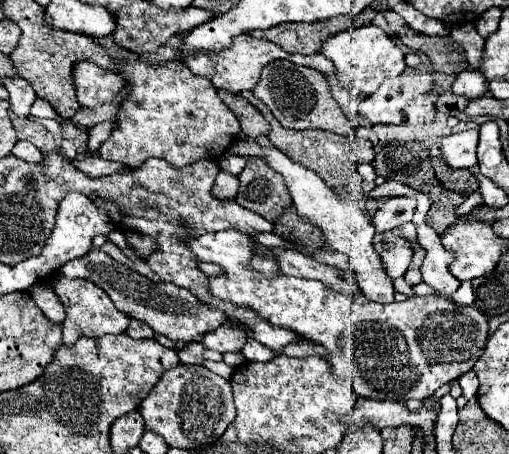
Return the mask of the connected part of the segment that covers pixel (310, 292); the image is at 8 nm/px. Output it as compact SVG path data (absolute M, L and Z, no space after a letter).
M425 221L416 227L417 242L427 252L421 274L425 284L437 288L437 294L413 296L405 302L393 304L369 302L363 296L349 300L349 296L337 296L335 292L329 292L329 288L325 288L325 284L317 284L317 280L303 280L285 274L277 276L275 280L265 280L265 276L247 268L247 262L253 254L251 238L235 228L199 236L189 242L189 248L197 254L199 260L225 266L227 274L209 278L209 290L213 296L229 300L237 306L249 306L273 326L289 328L325 346L331 352L327 360L333 366L333 372L351 380L355 392L361 398L405 402L411 398L425 400L439 386L449 384L469 372L485 348L489 330L487 318L477 308L451 302L453 292L459 288L459 280L449 274L453 252L443 248L441 236L431 226L427 226Z

